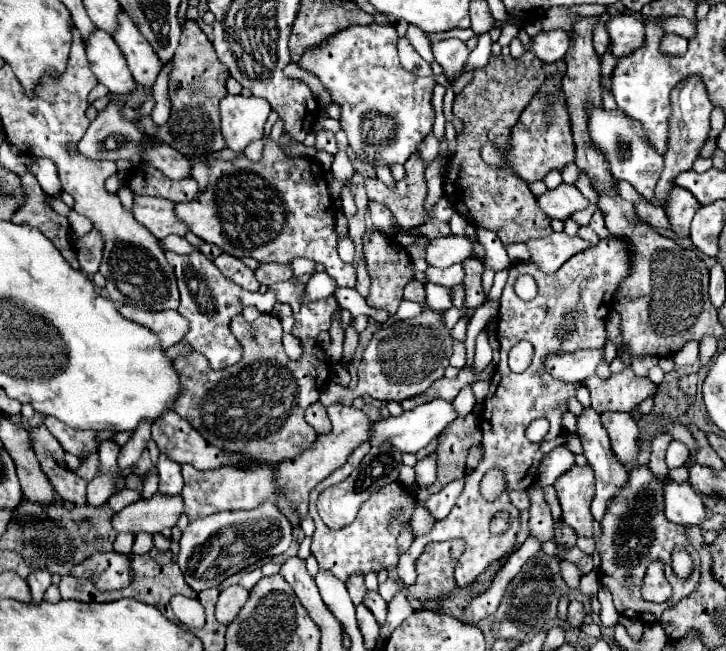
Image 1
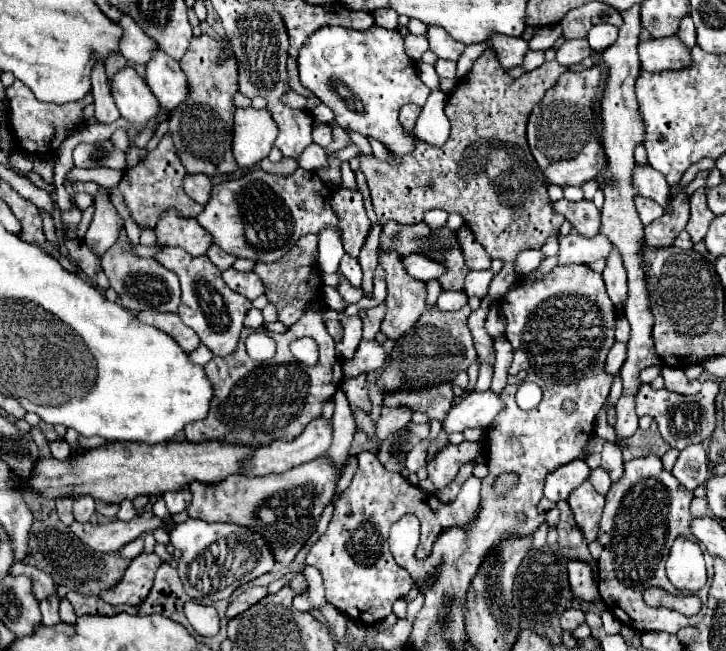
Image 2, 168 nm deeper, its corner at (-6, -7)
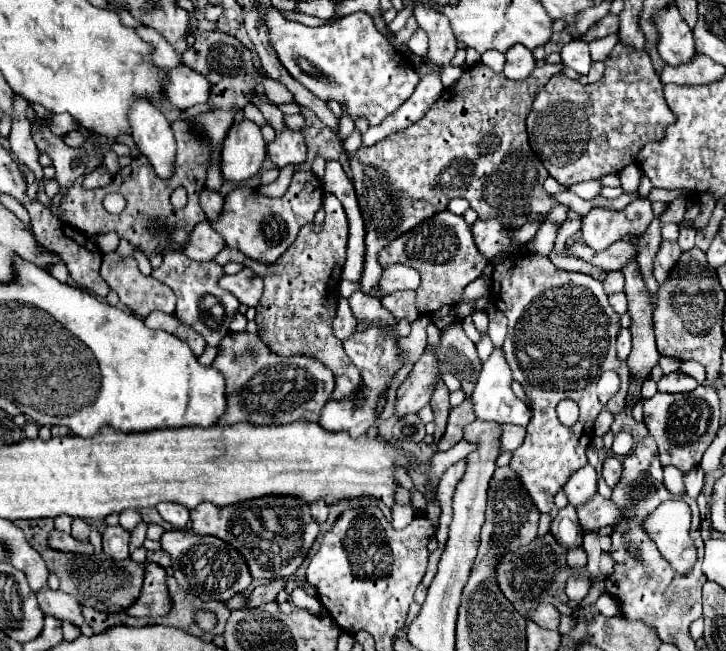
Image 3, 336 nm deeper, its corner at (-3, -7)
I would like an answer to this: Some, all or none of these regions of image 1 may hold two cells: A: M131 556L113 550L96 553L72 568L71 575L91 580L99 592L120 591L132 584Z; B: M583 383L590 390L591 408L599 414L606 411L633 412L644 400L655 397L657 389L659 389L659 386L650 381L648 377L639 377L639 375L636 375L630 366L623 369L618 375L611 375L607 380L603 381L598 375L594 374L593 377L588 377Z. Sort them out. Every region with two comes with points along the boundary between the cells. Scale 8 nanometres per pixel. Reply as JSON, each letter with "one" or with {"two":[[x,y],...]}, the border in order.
{"A":"one","B":"one"}

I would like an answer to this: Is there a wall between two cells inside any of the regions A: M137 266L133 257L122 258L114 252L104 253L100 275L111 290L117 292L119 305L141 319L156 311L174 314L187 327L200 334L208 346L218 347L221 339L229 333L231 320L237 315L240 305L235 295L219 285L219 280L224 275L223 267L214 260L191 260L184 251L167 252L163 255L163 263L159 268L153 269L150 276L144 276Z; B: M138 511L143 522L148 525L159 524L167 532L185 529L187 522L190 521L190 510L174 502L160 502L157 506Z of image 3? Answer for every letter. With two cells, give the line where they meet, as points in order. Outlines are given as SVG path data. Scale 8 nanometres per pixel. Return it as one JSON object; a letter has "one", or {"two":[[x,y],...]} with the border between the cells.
{"A":{"two":[[150,276],[152,275],[164,283],[174,294],[174,313]]},"B":{"two":[[154,506],[163,519],[178,528]]}}

